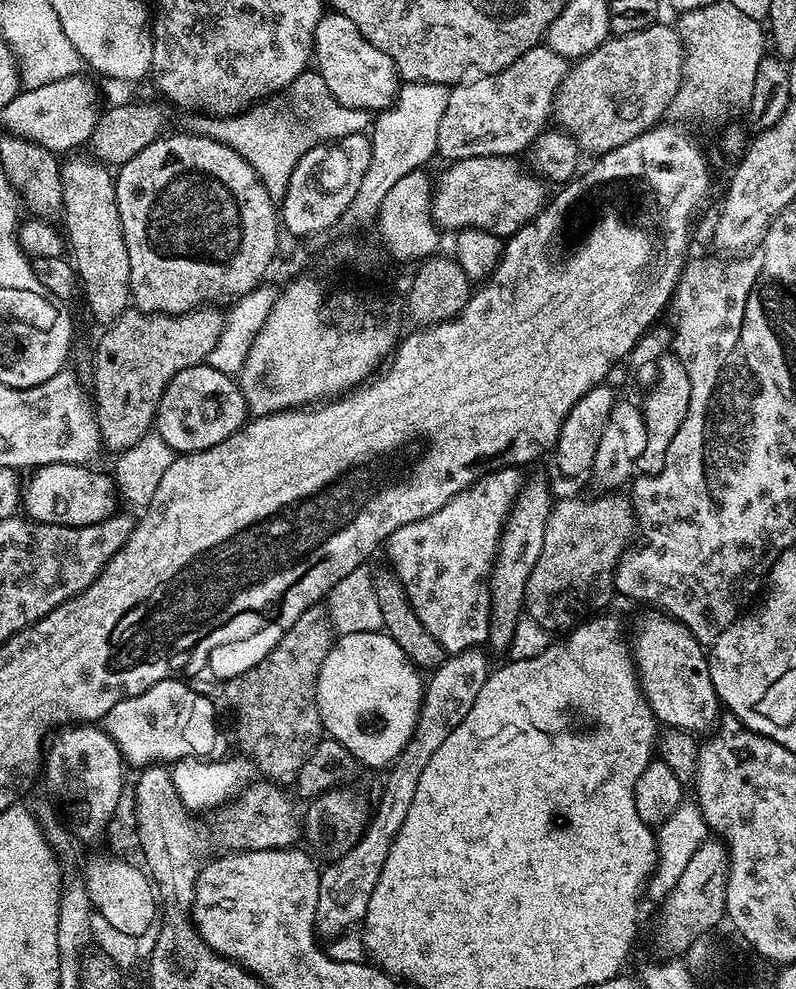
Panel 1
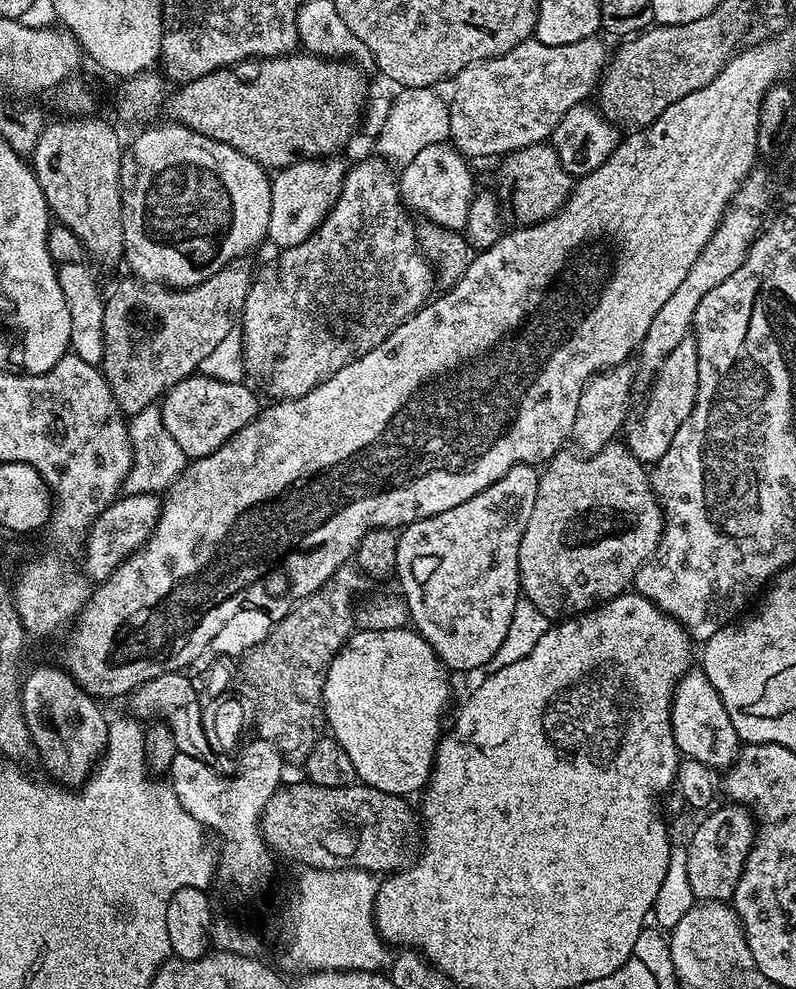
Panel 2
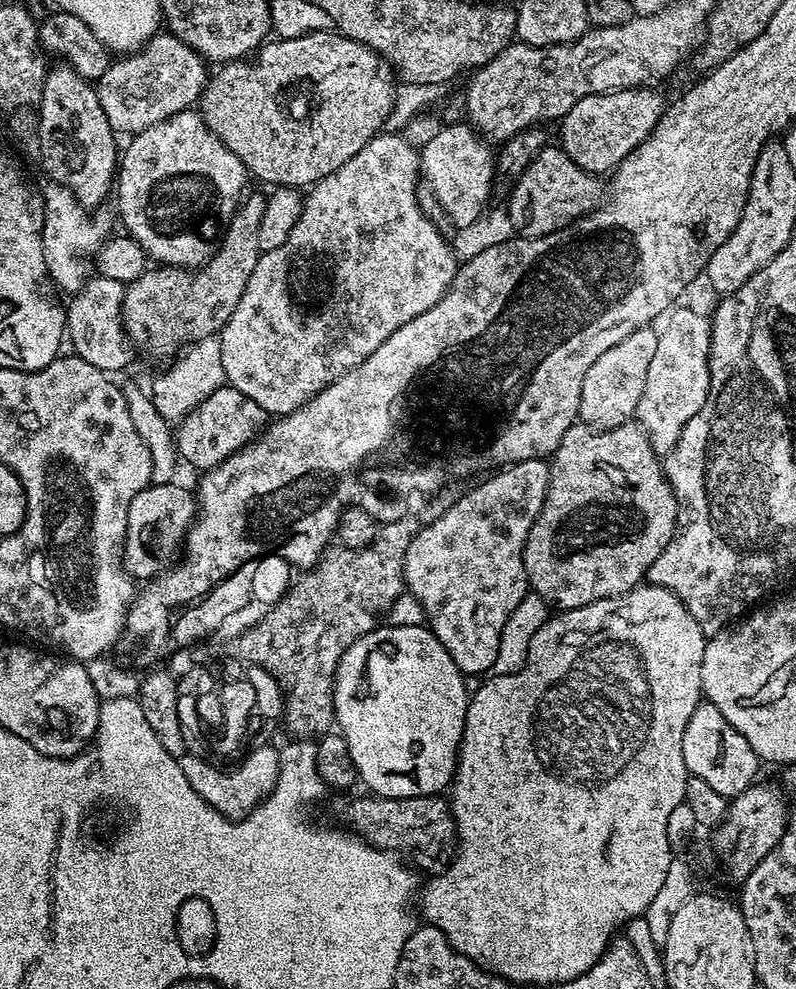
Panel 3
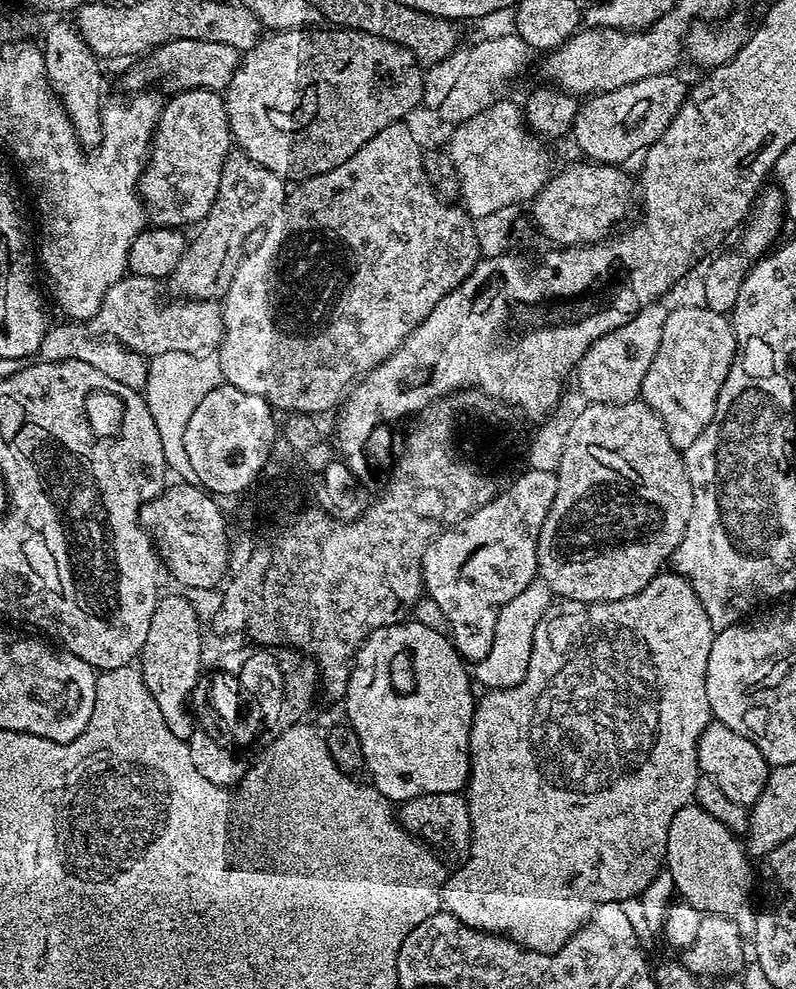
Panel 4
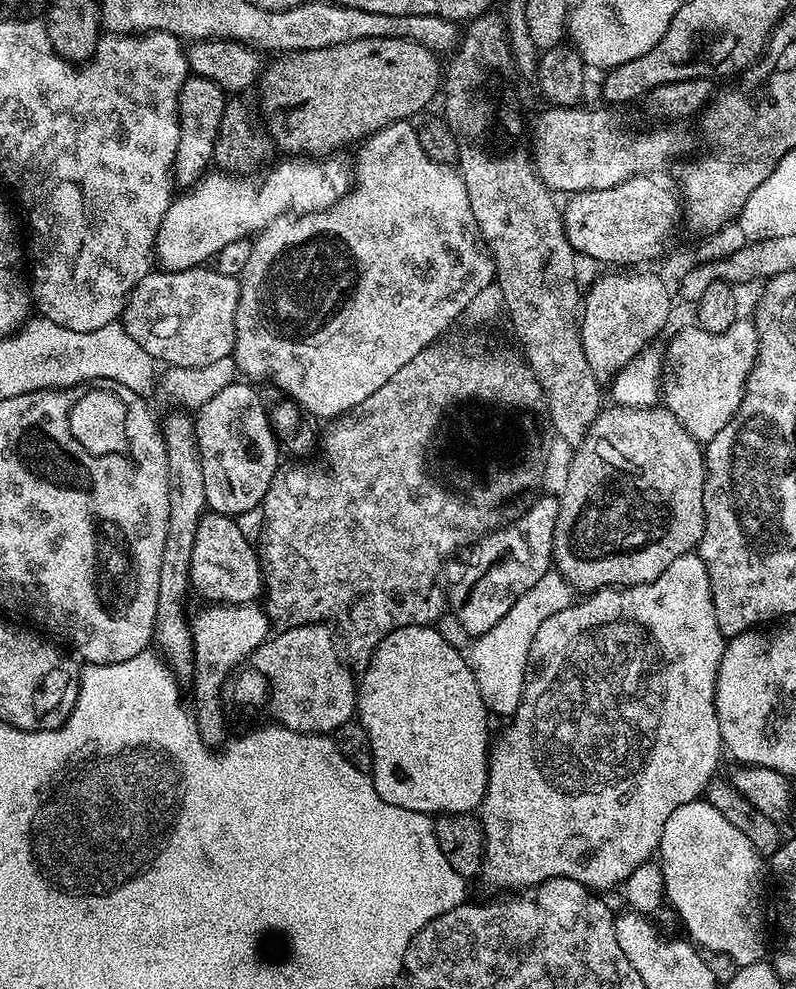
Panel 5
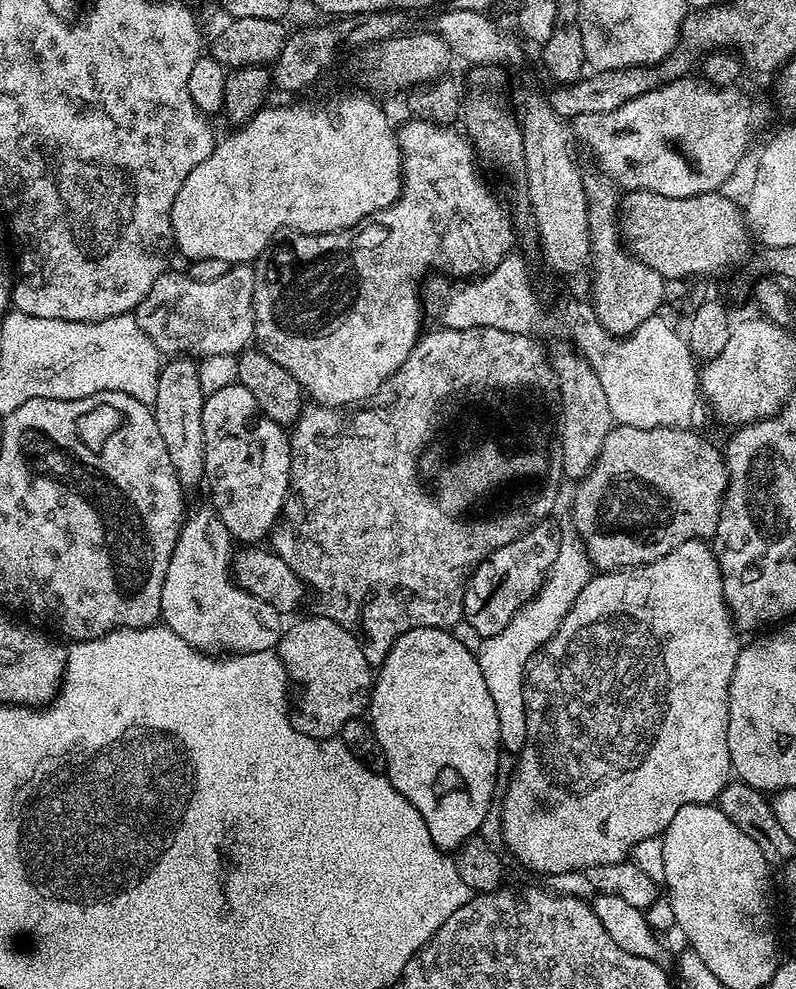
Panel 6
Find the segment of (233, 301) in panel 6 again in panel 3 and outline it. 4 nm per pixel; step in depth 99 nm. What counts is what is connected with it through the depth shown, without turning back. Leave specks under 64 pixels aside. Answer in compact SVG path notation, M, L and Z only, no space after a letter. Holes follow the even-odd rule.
M96 274L66 304L66 340L69 345L72 343L71 351L105 374L122 371L134 357L134 349L124 334L120 317L125 287L114 278Z

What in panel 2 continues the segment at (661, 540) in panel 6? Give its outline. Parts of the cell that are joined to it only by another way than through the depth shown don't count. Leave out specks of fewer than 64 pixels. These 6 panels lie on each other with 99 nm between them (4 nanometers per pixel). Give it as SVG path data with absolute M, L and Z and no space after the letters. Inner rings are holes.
M613 442L607 444L602 450L598 450L593 456L577 455L575 451L561 450L547 461L546 469L540 478L540 489L534 498L534 510L530 510L530 518L526 522L526 530L522 534L522 542L518 550L518 562L520 563L520 586L523 599L534 602L542 614L546 614L549 622L567 620L573 616L592 611L593 608L605 604L615 596L625 595L624 588L633 583L636 572L642 565L656 553L656 547L660 545L660 536L664 532L664 511L660 509L660 502L655 492L652 491L650 472L645 465L641 464L631 447L627 443Z

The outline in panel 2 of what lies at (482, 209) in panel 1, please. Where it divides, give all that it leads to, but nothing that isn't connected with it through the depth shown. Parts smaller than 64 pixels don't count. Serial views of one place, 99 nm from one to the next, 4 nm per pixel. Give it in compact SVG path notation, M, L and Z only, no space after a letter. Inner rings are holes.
M548 142L531 144L519 148L516 152L507 153L499 164L501 188L499 191L506 197L507 207L509 204L516 211L515 223L520 226L549 220L567 202L568 195L574 187L573 177L562 168L558 154Z

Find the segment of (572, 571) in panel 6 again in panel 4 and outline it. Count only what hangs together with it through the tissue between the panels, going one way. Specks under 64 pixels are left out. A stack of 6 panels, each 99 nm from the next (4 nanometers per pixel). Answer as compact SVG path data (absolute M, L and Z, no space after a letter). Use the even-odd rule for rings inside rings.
M537 578L521 590L515 598L510 598L502 610L498 610L498 622L494 622L494 642L490 642L490 654L486 658L475 661L474 680L481 689L513 688L526 678L526 670L530 666L530 650L534 646L534 630L538 622L542 622L542 614L554 603L550 586Z

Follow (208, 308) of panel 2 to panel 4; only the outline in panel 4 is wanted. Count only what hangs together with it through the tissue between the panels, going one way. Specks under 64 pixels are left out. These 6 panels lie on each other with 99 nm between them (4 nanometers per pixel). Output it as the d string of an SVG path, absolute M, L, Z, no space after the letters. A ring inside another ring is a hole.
M239 150L229 151L226 162L220 167L218 194L210 214L199 225L196 237L191 237L178 266L170 277L177 297L194 300L219 301L230 290L230 282L246 255L244 243L255 237L284 204L285 181L278 174L258 166Z

